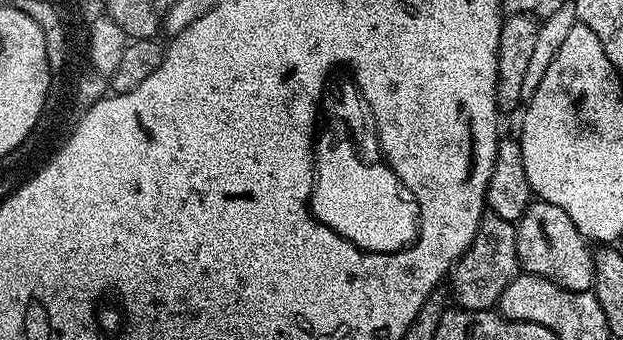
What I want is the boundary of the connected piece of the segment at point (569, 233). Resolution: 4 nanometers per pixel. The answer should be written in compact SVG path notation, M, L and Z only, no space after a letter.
M536 198L529 204L526 214L515 221L516 249L521 269L525 273L541 276L571 292L589 291L596 283L596 261L589 241L570 222L570 214L562 206Z

